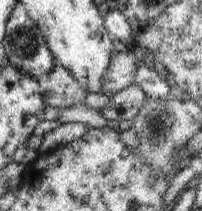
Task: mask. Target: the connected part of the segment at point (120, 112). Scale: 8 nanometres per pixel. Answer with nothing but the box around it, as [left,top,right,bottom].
[100,84,148,122]

